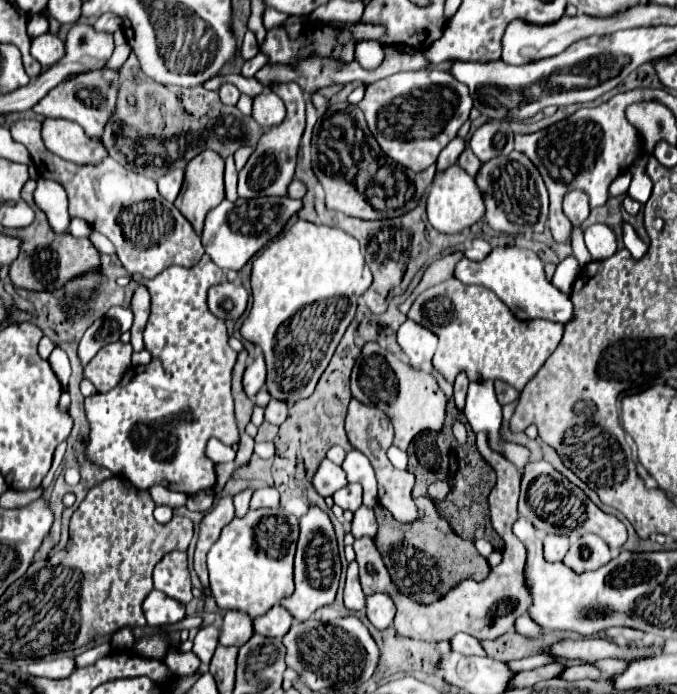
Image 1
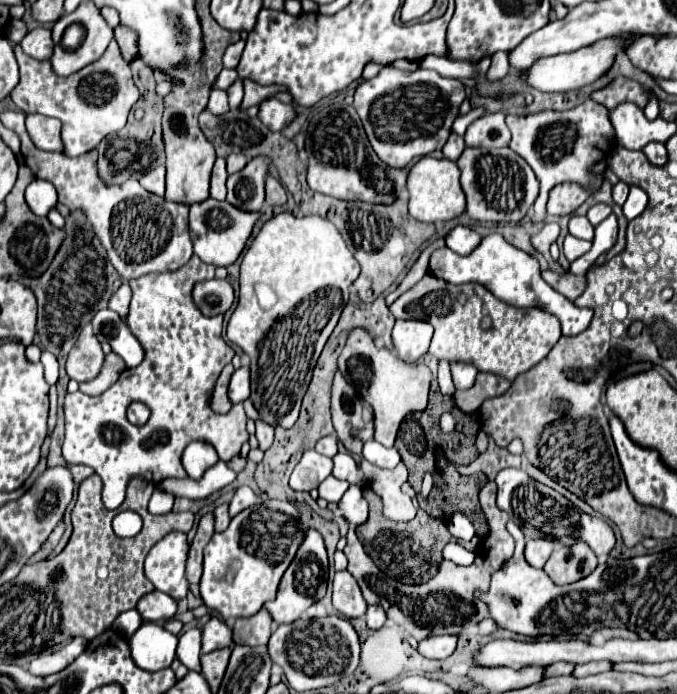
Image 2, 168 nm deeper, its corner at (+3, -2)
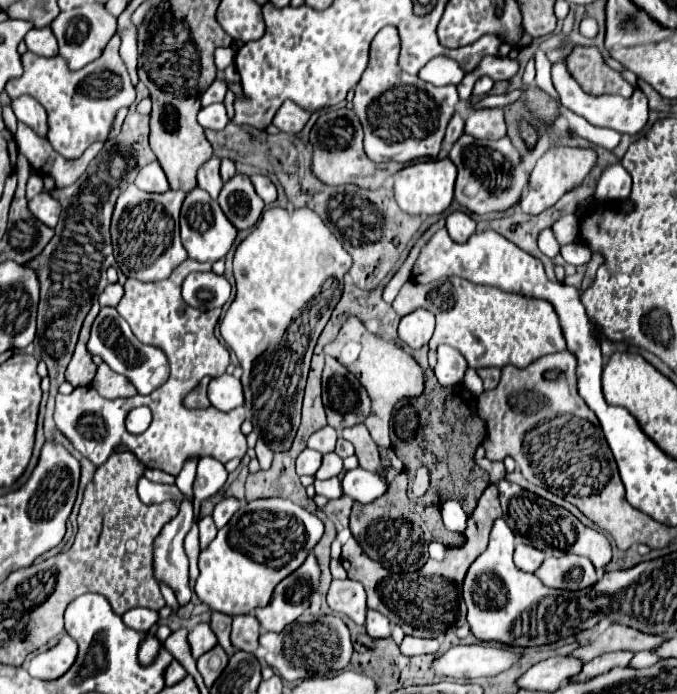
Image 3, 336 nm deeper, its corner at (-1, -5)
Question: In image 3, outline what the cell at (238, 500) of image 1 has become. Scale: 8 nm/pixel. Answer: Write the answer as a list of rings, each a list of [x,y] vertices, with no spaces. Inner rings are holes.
[[[209,515],[209,517],[203,517],[201,521],[199,521],[199,533],[201,533],[201,549],[205,549],[215,537],[217,537],[217,527],[215,527],[215,523],[213,523],[213,517]]]

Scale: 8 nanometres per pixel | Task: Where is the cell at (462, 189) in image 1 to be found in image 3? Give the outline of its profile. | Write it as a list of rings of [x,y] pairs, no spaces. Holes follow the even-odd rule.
[[[449,159],[419,161],[419,163],[413,163],[405,169],[401,169],[399,173],[395,173],[393,179],[395,179],[395,199],[405,213],[409,213],[409,215],[441,215],[453,203],[457,169]]]

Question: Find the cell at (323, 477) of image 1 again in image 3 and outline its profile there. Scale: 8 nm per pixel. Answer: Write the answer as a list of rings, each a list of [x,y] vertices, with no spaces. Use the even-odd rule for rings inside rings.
[[[305,449],[297,457],[297,475],[311,475],[311,477],[315,477],[315,473],[321,467],[321,461],[323,461],[323,455],[319,451]]]

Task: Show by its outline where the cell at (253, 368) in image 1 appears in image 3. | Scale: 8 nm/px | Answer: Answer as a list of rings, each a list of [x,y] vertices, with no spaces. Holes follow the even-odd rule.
[[[233,375],[215,377],[209,383],[209,391],[207,393],[209,393],[209,399],[211,399],[213,407],[217,407],[221,411],[229,411],[229,409],[235,409],[235,407],[245,403],[241,379],[233,377]]]

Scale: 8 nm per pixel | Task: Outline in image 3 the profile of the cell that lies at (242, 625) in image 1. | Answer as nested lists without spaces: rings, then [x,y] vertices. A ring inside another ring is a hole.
[[[199,623],[191,633],[189,633],[189,645],[193,651],[193,657],[199,659],[203,653],[213,649],[217,645],[217,635],[211,631],[209,623]]]

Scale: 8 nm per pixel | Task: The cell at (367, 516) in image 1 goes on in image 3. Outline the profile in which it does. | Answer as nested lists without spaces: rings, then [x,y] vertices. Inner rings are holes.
[[[361,467],[347,471],[341,485],[343,485],[345,495],[361,505],[371,503],[375,497],[381,497],[387,489],[379,473],[369,473]]]

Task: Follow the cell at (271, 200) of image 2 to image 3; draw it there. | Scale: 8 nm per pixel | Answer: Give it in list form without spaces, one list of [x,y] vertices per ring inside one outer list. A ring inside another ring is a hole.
[[[251,175],[251,181],[257,189],[257,193],[261,195],[261,199],[265,201],[265,205],[273,205],[277,201],[277,187],[273,185],[273,181],[265,175]]]

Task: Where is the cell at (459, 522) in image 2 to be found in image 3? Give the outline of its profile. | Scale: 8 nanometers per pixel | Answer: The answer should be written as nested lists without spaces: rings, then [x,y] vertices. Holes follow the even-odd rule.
[[[445,501],[441,505],[441,515],[443,515],[443,523],[449,531],[455,533],[465,533],[467,529],[467,513],[463,511],[463,507],[457,501]]]

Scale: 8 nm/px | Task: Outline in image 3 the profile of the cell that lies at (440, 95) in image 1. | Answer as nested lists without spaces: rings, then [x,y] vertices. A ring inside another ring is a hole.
[[[381,29],[371,43],[369,67],[355,87],[353,107],[365,131],[365,153],[375,163],[411,163],[425,157],[435,159],[441,151],[441,141],[459,103],[457,87],[435,87],[401,71],[397,65],[397,53],[397,29]]]

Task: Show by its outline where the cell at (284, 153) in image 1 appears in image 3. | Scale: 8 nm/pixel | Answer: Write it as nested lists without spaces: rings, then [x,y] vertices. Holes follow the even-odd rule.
[[[237,173],[223,185],[219,205],[223,213],[229,217],[229,221],[237,225],[237,229],[253,227],[265,209],[265,203],[257,195],[251,179],[243,173]]]

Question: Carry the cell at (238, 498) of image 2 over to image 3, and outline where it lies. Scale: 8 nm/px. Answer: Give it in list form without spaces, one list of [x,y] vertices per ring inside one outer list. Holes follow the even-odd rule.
[[[225,497],[221,503],[217,503],[215,511],[213,511],[213,521],[215,525],[221,529],[229,523],[229,519],[237,513],[237,509],[241,507],[241,501],[237,497]]]

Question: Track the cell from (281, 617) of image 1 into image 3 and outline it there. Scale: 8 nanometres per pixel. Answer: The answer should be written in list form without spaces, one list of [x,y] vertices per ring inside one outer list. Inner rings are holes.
[[[255,615],[233,617],[231,643],[235,649],[243,649],[243,651],[253,653],[259,647],[259,635],[261,635],[261,623]]]

